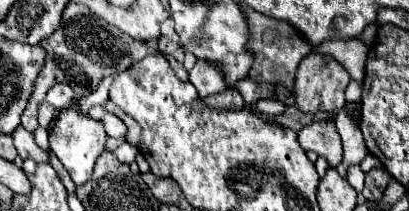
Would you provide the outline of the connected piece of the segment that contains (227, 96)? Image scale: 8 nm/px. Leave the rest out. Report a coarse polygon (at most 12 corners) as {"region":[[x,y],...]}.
{"region":[[234,89],[208,95],[204,103],[220,109],[244,109],[244,99]]}

